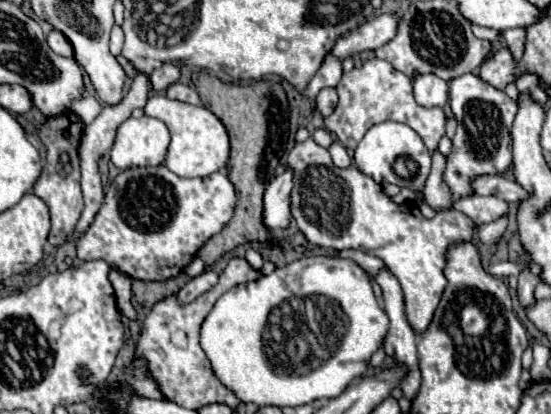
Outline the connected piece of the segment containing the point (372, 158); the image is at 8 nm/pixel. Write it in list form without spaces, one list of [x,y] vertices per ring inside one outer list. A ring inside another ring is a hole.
[[[381,122],[381,124],[375,124],[367,130],[367,134],[363,136],[363,140],[359,142],[359,146],[355,148],[355,156],[353,156],[357,168],[371,176],[375,182],[379,184],[397,184],[401,188],[415,188],[419,190],[417,194],[417,200],[423,196],[423,184],[425,184],[425,178],[431,170],[431,156],[421,140],[421,136],[417,136],[417,132],[413,128],[409,128],[407,124],[401,124],[401,122]],[[397,158],[403,158],[407,168],[409,168],[409,178],[401,178],[395,174],[393,170],[393,164]]]

